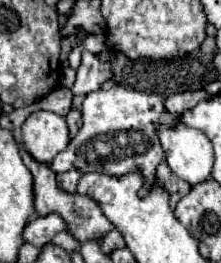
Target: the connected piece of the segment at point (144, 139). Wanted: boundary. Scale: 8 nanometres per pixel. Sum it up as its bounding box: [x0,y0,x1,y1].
[50,85,176,197]

